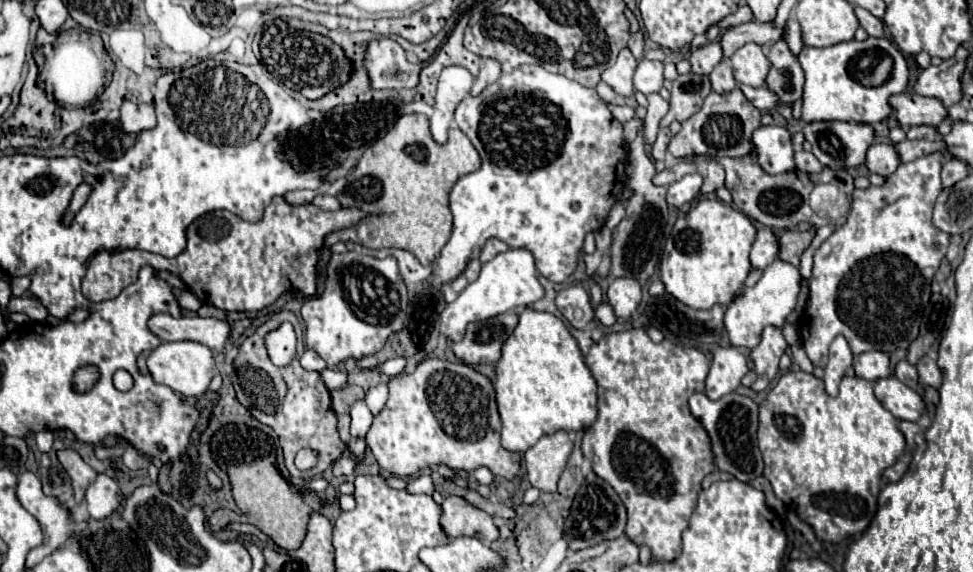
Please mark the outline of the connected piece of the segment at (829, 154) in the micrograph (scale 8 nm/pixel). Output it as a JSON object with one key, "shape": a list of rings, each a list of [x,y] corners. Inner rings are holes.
{"shape":[[[815,121],[803,127],[813,155],[825,167],[857,167],[865,163],[865,153],[873,143],[873,127],[853,121]]]}

